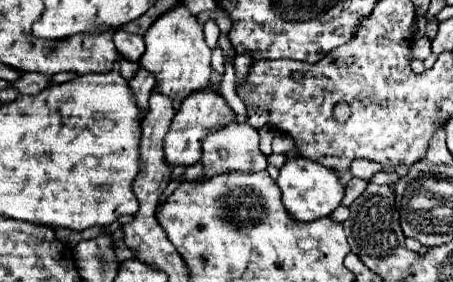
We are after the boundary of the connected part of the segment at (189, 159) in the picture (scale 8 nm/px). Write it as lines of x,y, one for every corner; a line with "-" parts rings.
209,88
195,92
195,96
189,96
181,102
181,108
175,114
175,120
171,122
171,128
165,136
165,160
171,166
191,166
197,164
201,160
201,142
209,132
219,130
221,126
225,126
227,122
235,120
233,110
229,108
229,104
225,102
225,98
217,92
211,92

